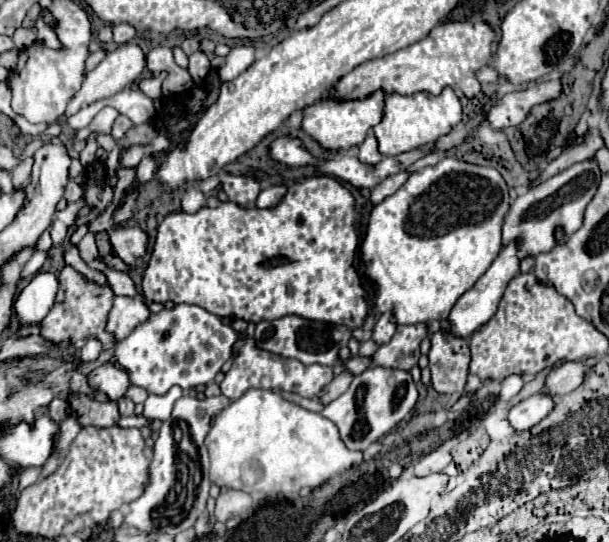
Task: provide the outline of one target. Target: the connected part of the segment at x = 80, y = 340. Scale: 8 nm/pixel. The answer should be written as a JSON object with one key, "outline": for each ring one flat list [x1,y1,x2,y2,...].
{"outline":[[65,266,61,272,59,272,59,288,63,292,63,300,55,302,53,310,47,314,47,318,39,324,39,330,41,330,41,336,57,346,61,344,69,344,71,348,75,350,81,350,85,346,85,342,89,338,97,338,103,346,103,352,113,348,115,342,111,338,111,334,107,334,105,330,105,324,107,324,107,314,111,310,111,302,115,298,113,290,109,288,109,284,103,288,99,286,97,282,85,278,83,274,79,274,75,268,71,266]]}

